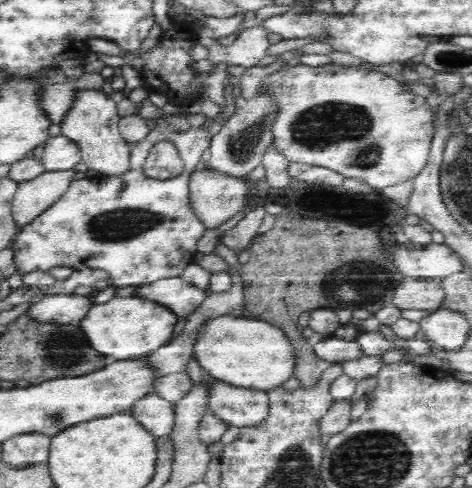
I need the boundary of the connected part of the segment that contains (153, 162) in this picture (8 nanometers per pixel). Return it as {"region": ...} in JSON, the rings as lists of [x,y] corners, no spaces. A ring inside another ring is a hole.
{"region":[[[160,137],[152,146],[144,164],[146,176],[156,181],[168,180],[182,174],[184,163],[177,149],[176,139]]]}

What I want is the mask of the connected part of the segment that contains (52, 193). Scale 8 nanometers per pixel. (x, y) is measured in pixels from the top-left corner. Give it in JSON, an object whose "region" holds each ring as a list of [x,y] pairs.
{"region":[[[73,170],[44,171],[32,180],[18,183],[12,206],[16,224],[19,227],[26,226],[58,202],[68,190],[74,174]]]}

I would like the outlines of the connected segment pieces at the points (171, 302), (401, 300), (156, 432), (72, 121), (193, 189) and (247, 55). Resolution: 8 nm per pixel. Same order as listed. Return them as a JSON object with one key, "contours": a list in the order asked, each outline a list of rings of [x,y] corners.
{"contours":[[[[170,277],[139,286],[130,297],[162,305],[177,317],[186,317],[204,300],[205,293],[180,277]]],[[[406,278],[393,292],[392,304],[400,310],[434,310],[441,306],[444,291],[440,280]]],[[[148,392],[144,398],[137,400],[130,411],[154,438],[164,438],[172,432],[174,404],[162,400],[155,392]]],[[[77,91],[77,99],[68,116],[61,122],[61,134],[81,148],[81,162],[88,166],[89,174],[120,180],[131,167],[131,146],[121,135],[117,105],[102,91]]],[[[209,170],[195,172],[189,184],[190,211],[198,218],[198,222],[202,223],[204,230],[216,230],[248,204],[251,186],[250,180],[245,177],[238,178]]],[[[256,24],[253,28],[247,28],[237,36],[236,40],[228,47],[219,47],[215,44],[213,32],[206,26],[198,29],[198,43],[210,49],[209,60],[214,64],[226,62],[228,65],[238,65],[250,68],[256,66],[269,49],[269,32],[262,24]]]]}

